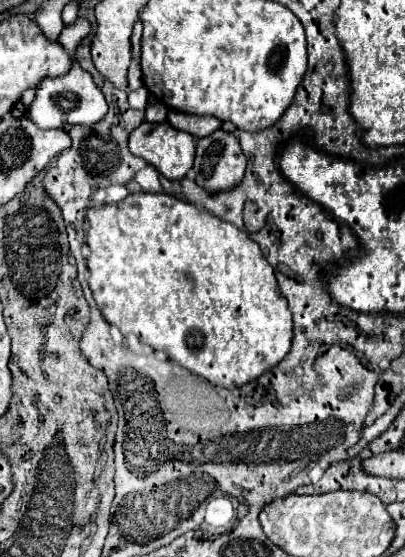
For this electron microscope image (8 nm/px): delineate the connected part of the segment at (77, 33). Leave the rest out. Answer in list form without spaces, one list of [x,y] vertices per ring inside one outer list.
[[[76,20],[72,26],[64,28],[60,34],[60,42],[64,46],[64,52],[74,54],[76,42],[80,42],[84,36],[88,36],[88,32],[90,32],[90,24],[86,20]]]

